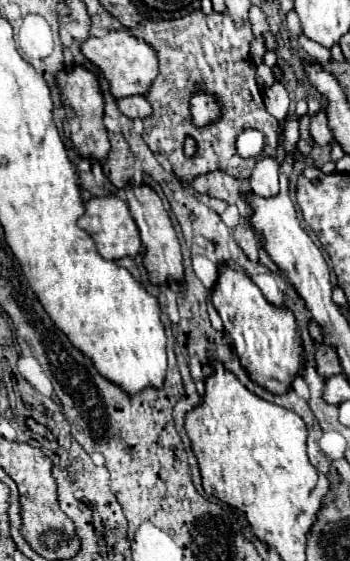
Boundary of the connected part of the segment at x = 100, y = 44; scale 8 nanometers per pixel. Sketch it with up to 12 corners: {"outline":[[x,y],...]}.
{"outline":[[127,29],[89,37],[81,53],[115,99],[143,95],[155,51]]}

